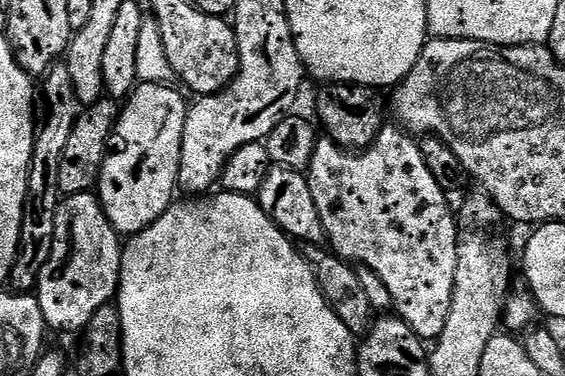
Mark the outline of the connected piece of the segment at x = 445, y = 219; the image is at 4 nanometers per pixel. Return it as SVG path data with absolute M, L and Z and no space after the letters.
M385 125L374 144L359 152L339 146L327 136L321 137L306 173L314 204L318 204L318 214L322 216L327 245L345 260L368 265L372 269L369 271L390 288L395 313L414 328L417 336L435 340L446 328L452 308L458 268L458 218L454 206L452 210L448 203L449 191L427 167L420 142L407 129L396 126Z

